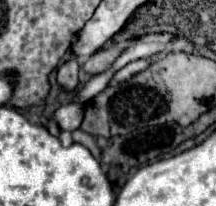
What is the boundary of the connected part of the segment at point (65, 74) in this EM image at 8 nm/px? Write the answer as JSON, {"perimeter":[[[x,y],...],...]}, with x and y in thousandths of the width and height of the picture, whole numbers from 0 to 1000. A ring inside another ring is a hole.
{"perimeter":[[[352,282],[296,301],[296,311],[269,330],[269,369],[259,369],[269,417],[278,417],[287,437],[306,437],[306,447],[352,437],[352,417],[361,417],[361,340],[370,340],[370,311],[361,311]]]}

